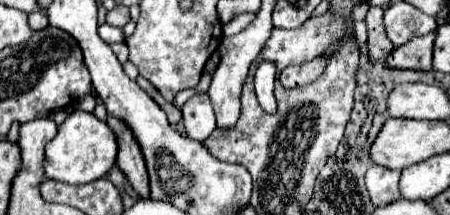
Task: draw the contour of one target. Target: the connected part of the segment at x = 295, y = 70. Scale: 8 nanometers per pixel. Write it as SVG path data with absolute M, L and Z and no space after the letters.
M322 55L322 57L316 57L312 63L304 63L304 65L294 65L294 67L286 67L282 73L280 73L280 83L288 89L294 89L294 87L302 87L302 85L308 85L310 81L318 79L324 69L326 69L326 61L328 61L328 55Z

